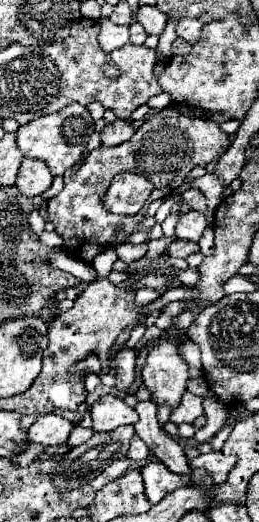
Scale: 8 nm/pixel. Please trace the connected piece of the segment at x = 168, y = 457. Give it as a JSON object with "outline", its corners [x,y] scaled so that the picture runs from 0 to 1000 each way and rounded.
{"outline":[[[568,764],[529,772],[517,784],[537,795],[537,807],[514,818],[529,833],[568,849],[568,856],[606,872],[606,879],[629,883],[668,906],[737,906],[707,856],[660,841],[606,807],[606,772]]]}

